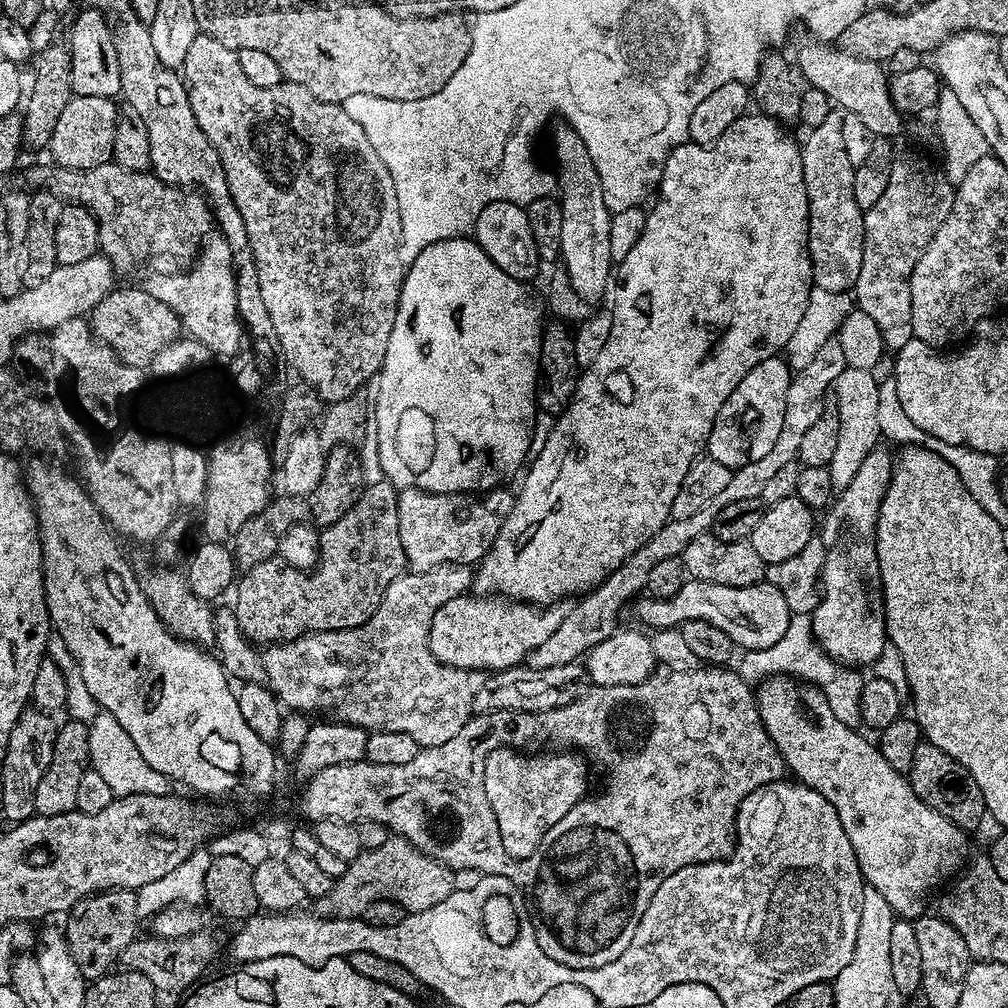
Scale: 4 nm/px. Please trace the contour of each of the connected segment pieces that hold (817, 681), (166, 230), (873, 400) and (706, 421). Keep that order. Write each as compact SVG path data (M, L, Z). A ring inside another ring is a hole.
M793 615L792 621L786 626L786 634L774 642L766 650L745 651L738 665L738 671L748 682L759 681L770 676L786 676L795 678L800 682L807 682L824 693L830 710L834 710L834 718L842 722L847 728L857 729L862 723L861 718L861 690L864 688L865 677L856 670L849 671L847 667L836 663L832 657L827 656L816 643L812 634L812 621L808 616ZM848 672L852 672L848 674Z
M111 162L87 172L51 167L34 169L31 187L54 192L86 209L97 222L99 255L109 260L117 273L132 272L148 259L156 260L159 256L195 261L209 235L207 232L213 231L211 207L199 191L163 184L148 172L125 172Z
M846 367L842 374L838 375L834 389L836 392L836 405L834 411L838 416L838 446L835 447L834 458L831 458L828 469L830 470L830 482L833 489L841 490L850 486L854 474L862 462L866 462L866 454L877 447L881 439L878 426L878 394L880 382L875 381L871 372L866 370L854 370Z
M745 114L737 118L726 134L710 145L685 142L666 158L664 173L658 185L658 192L664 197L652 210L650 208L638 242L614 268L614 279L610 284L610 338L606 338L606 346L602 346L602 351L598 358L594 358L592 365L581 371L572 399L564 411L555 417L556 425L549 430L540 453L539 448L535 453L536 461L534 456L527 465L523 473L524 485L520 493L515 493L510 518L506 518L502 530L498 530L498 538L494 538L494 546L490 546L475 569L474 588L477 593L499 594L513 602L547 606L568 598L564 596L576 598L597 588L619 564L634 554L634 550L650 542L650 538L654 538L654 534L668 523L678 486L682 486L682 478L686 478L686 470L690 470L692 461L707 449L714 418L718 418L718 410L726 398L734 394L736 382L746 378L746 374L758 366L760 359L769 360L771 356L787 349L790 334L794 334L802 313L806 311L808 290L813 287L808 257L808 199L802 174L801 145L797 141L795 144L775 120L763 114L752 115Z

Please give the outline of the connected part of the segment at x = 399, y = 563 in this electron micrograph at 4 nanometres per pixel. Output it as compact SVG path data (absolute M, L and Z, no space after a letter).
M383 478L377 480L377 484L365 487L358 502L338 522L319 533L319 556L311 571L300 571L269 558L239 577L234 588L234 611L247 641L271 646L314 632L357 628L378 610L386 586L404 575L406 565L402 540L398 538L397 489Z

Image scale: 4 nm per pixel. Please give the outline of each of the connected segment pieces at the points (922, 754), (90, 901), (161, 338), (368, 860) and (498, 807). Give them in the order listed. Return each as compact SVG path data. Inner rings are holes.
M921 742L918 750L914 750L914 762L906 775L914 794L918 794L918 798L922 798L926 806L954 822L959 828L973 830L986 820L984 799L978 790L978 782L974 782L968 771L954 762L954 758L950 758L950 754L938 750L938 746Z
M114 888L106 892L95 892L92 896L83 896L72 907L67 920L68 929L64 928L62 933L68 941L75 965L88 982L99 976L107 976L113 971L122 950L126 950L126 946L130 946L130 942L137 939L136 927L142 923L136 892L127 888Z
M142 286L136 288L115 287L98 306L90 313L90 327L93 336L111 348L122 363L132 368L147 369L156 355L166 346L181 339L180 319L170 310L170 306L162 306L158 298L150 298L150 294Z
M392 834L377 849L361 851L360 857L347 865L345 873L341 877L333 879L330 894L315 897L314 904L316 904L316 908L314 907L314 912L318 916L333 916L334 918L355 920L363 917L364 908L370 906L370 902L378 902L379 900L398 902L398 906L402 906L405 913L408 914L430 910L434 906L438 906L438 902L442 902L453 892L453 873L453 869L446 867L445 864L439 864L438 861L422 854L408 840L403 840L401 836Z
M499 748L484 763L484 789L498 844L513 861L525 860L542 842L554 822L585 799L588 774L585 759L570 750L540 750L529 754L515 748Z

